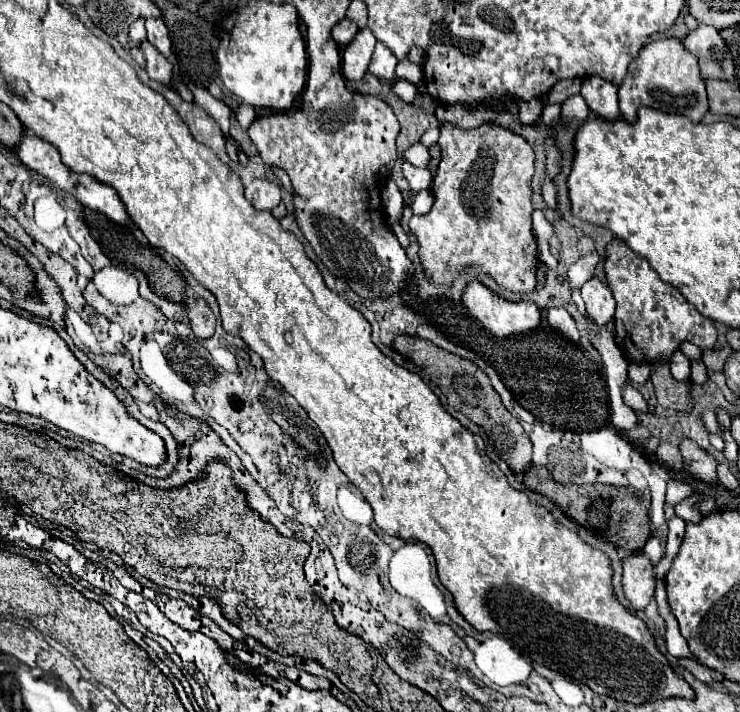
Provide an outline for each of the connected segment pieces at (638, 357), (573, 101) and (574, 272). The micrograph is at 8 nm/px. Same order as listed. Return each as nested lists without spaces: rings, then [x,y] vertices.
[[[614,240],[608,246],[608,260],[604,266],[606,272],[606,280],[608,286],[612,288],[612,294],[616,298],[616,344],[620,346],[620,350],[624,352],[624,356],[628,356],[632,362],[654,362],[658,358],[670,358],[674,350],[678,350],[678,344],[682,340],[690,340],[694,342],[698,348],[708,350],[714,346],[716,342],[716,328],[714,322],[710,322],[706,316],[702,316],[694,306],[690,306],[686,302],[686,298],[670,284],[662,282],[660,276],[656,274],[656,270],[648,264],[648,260],[640,258],[638,254],[634,254],[624,242]]]
[[[580,94],[570,96],[564,104],[562,104],[562,116],[564,118],[578,118],[584,120],[590,114],[590,108],[586,104],[586,100]]]
[[[594,252],[590,256],[582,256],[574,266],[570,266],[570,270],[568,270],[570,288],[582,288],[582,284],[594,276],[594,268],[596,268],[598,260],[600,260],[600,256]]]

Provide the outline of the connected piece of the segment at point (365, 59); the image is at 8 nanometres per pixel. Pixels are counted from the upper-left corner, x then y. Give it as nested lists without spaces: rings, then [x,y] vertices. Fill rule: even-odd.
[[[362,28],[358,36],[342,52],[342,74],[346,80],[362,80],[368,72],[370,58],[376,46],[376,38],[368,28]]]

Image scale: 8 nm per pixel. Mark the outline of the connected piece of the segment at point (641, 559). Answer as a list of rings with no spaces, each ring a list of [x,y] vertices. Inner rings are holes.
[[[634,552],[622,560],[622,588],[632,608],[644,610],[654,596],[654,568],[642,552]]]

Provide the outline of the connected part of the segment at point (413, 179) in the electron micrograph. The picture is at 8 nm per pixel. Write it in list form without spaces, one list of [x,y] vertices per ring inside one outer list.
[[[402,166],[402,172],[404,172],[404,178],[408,180],[412,190],[420,192],[420,190],[430,188],[430,180],[432,180],[430,172],[416,172],[414,166]]]

